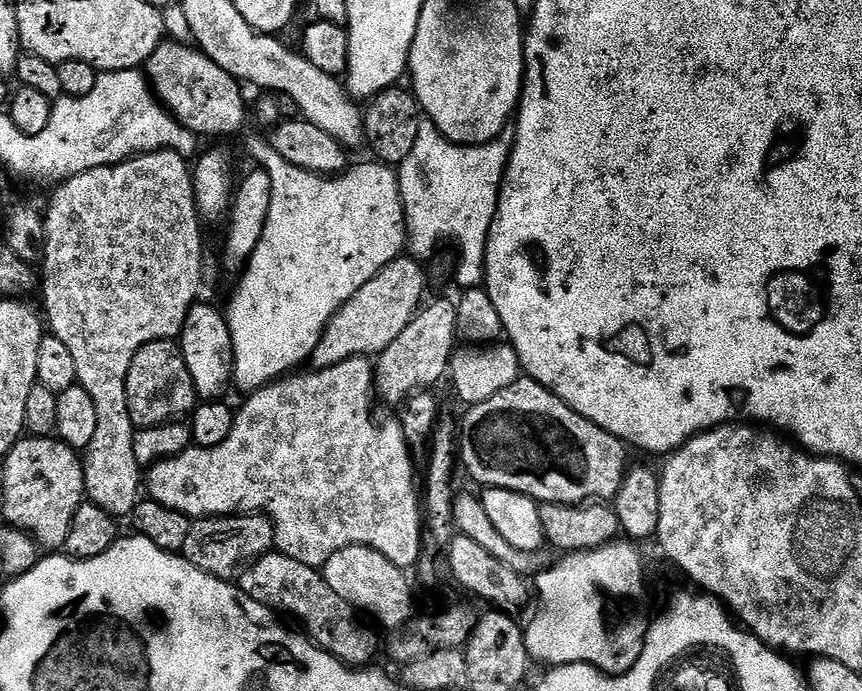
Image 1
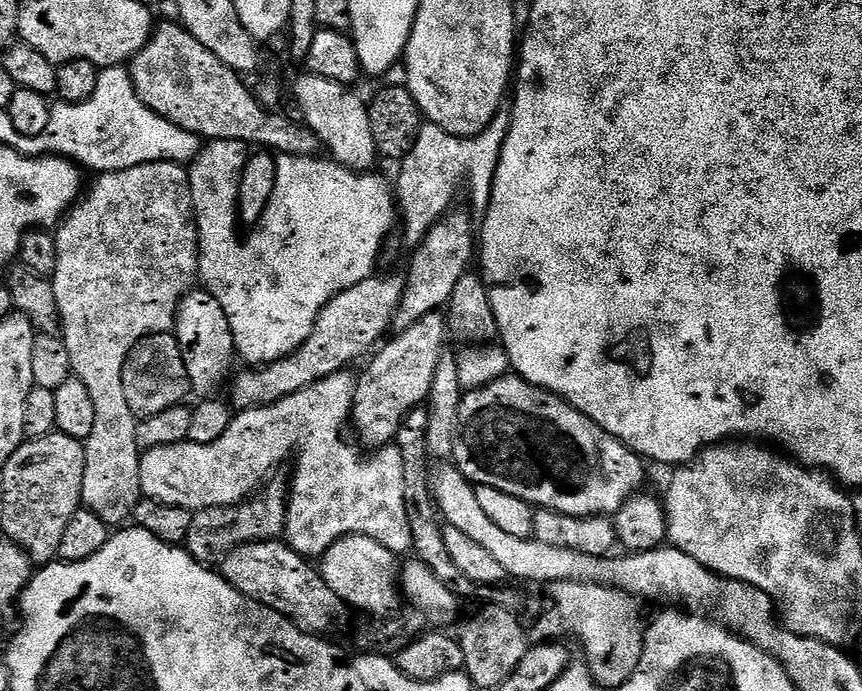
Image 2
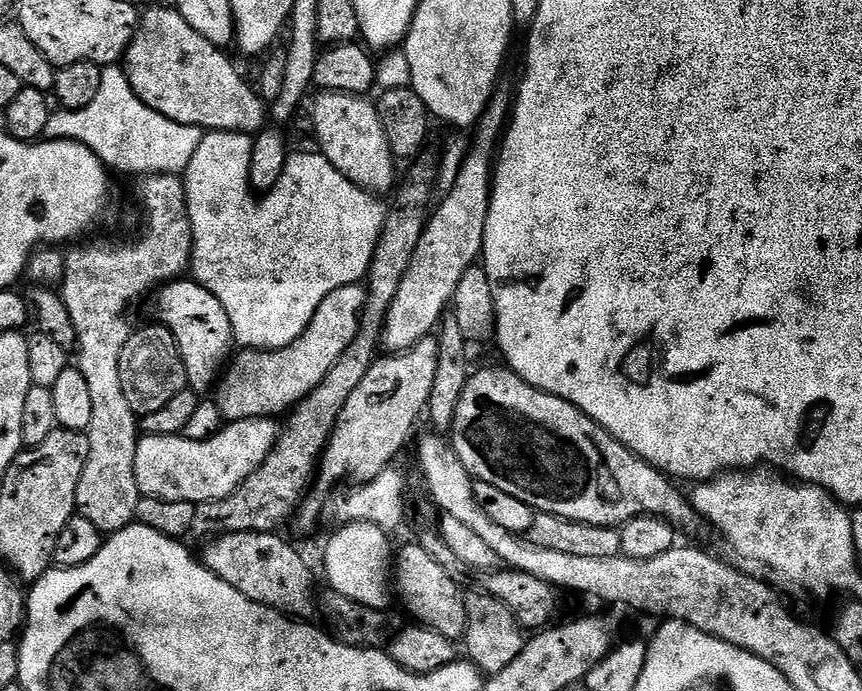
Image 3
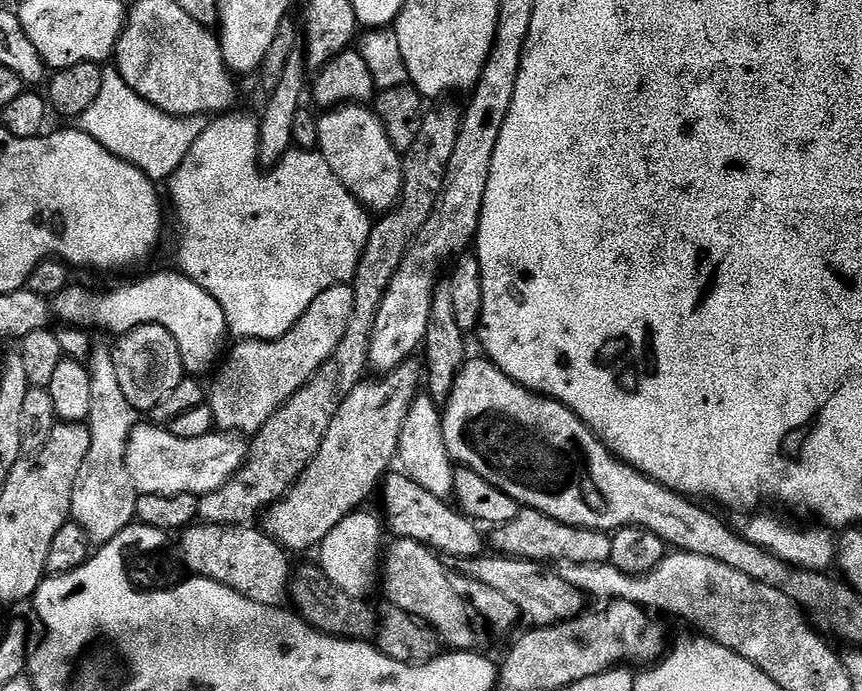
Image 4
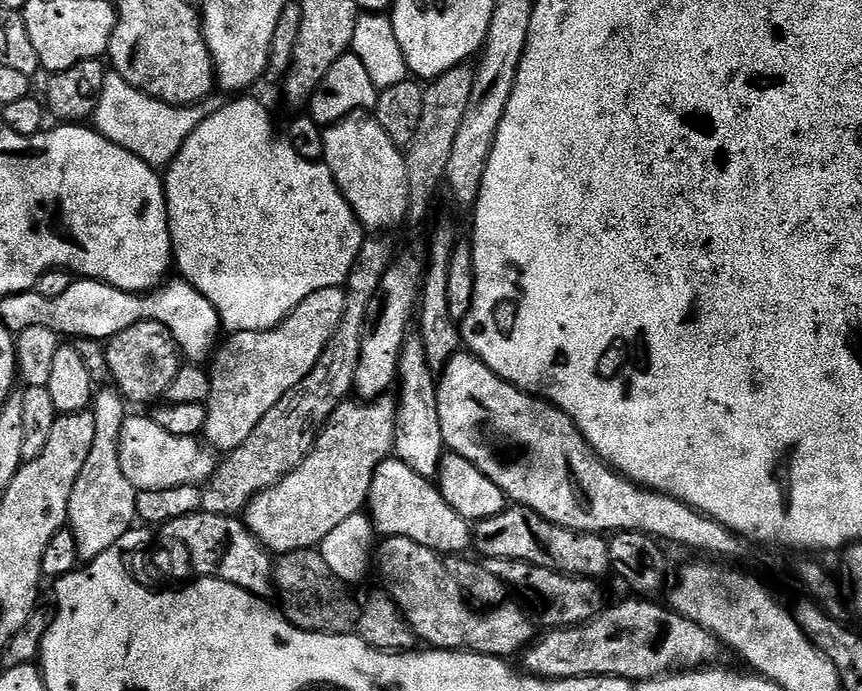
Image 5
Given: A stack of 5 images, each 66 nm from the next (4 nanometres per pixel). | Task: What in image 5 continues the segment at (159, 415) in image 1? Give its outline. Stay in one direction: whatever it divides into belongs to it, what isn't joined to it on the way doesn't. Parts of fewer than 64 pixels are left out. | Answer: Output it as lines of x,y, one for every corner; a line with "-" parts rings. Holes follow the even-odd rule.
139,321
129,329
122,330
121,333
107,341
104,353
106,362
110,366
111,383
115,385
129,405
148,403
151,405
153,402
159,401
167,393
170,382
174,382
174,374
178,374
178,370
182,366
180,348
177,347
170,330
165,325
159,324
158,321

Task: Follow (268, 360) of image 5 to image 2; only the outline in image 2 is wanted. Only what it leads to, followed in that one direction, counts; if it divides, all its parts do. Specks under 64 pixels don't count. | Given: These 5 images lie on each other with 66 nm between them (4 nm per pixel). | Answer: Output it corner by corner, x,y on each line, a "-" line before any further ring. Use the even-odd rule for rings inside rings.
373,274
368,279
358,282
358,286
342,290
342,294
334,297
320,311
310,338
302,346
298,346
296,352
281,360
275,360
272,364
252,366
244,370
248,372
238,373
236,381
232,380
230,384
231,407
243,410
273,404
290,394
298,394
298,390
306,390
306,386
322,378
330,378
336,372
345,371
351,360
364,355
367,357
389,335
388,328
390,332
396,319
396,311
404,297
406,280
403,275
380,275

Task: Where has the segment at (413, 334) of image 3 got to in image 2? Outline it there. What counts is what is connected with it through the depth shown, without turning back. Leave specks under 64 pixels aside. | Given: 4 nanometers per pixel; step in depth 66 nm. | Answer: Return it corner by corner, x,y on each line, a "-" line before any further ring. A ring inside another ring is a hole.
452,210
441,217
428,236
411,254
412,265
406,271
404,297
398,310
394,328
402,333
417,324
426,314
440,312
449,303
458,280
470,272
478,256
478,224
468,212

